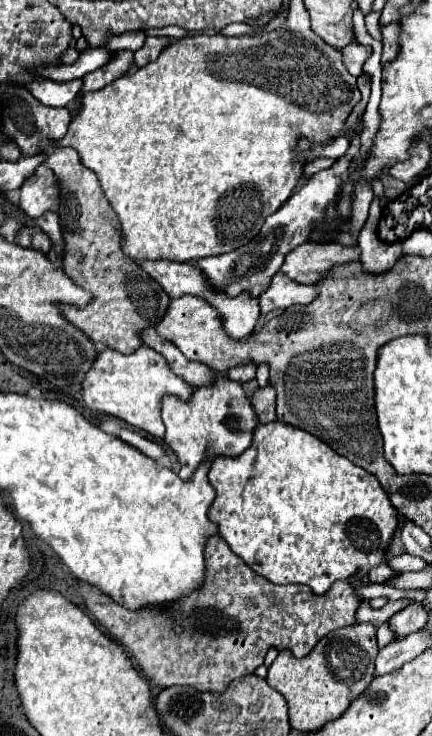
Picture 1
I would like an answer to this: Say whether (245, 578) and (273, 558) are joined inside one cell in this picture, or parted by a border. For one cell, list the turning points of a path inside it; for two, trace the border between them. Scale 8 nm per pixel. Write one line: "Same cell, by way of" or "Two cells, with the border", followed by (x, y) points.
Two cells, with the border (219, 535), (219, 537), (226, 541), (232, 552), (239, 556), (256, 574), (267, 578), (274, 584), (308, 585), (312, 592), (316, 593)

